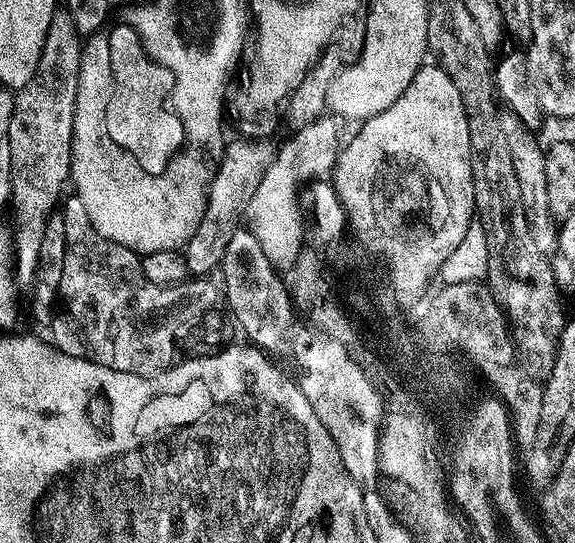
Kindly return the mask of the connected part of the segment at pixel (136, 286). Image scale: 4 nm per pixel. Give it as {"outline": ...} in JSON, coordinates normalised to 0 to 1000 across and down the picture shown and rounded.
{"outline":[[[129,357],[118,359],[115,366],[108,370],[106,389],[110,407],[113,409],[113,490],[110,492],[106,527],[103,529],[106,560],[110,552],[110,576],[89,597],[89,619],[85,617],[87,632],[101,641],[104,648],[111,648],[122,656],[132,656],[134,659],[144,659],[163,670],[174,670],[190,681],[203,681],[217,689],[238,689],[240,692],[271,692],[277,685],[285,685],[289,678],[297,676],[301,665],[306,661],[304,641],[308,648],[308,619],[304,626],[304,602],[308,602],[317,589],[325,589],[323,593],[348,589],[350,584],[360,575],[369,573],[369,569],[383,558],[384,538],[377,529],[376,517],[372,516],[372,523],[367,512],[332,512],[315,523],[273,527],[252,512],[252,505],[245,497],[243,473],[237,464],[224,460],[217,453],[210,453],[203,446],[176,438],[176,431],[169,431],[169,424],[162,424],[162,409],[155,409],[155,392],[150,390],[148,379],[141,374],[137,361]]]}

